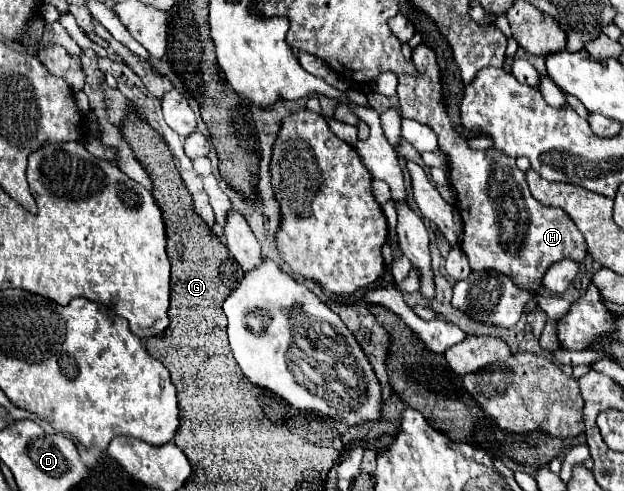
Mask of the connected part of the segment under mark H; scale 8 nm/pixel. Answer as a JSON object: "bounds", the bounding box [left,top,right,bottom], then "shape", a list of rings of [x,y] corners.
{"bounds":[398,43,584,291],"shape":[[[420,43],[414,47],[412,61],[418,67],[418,75],[398,77],[400,111],[404,117],[432,127],[432,131],[438,135],[440,151],[448,155],[450,187],[458,197],[454,207],[460,211],[464,225],[462,251],[470,261],[470,269],[494,269],[512,277],[518,287],[538,291],[538,283],[552,263],[564,257],[584,261],[584,235],[578,231],[566,211],[558,207],[546,207],[532,197],[524,173],[516,167],[516,159],[504,151],[496,151],[494,147],[486,151],[474,151],[468,145],[470,139],[452,127],[452,121],[446,113],[439,66],[430,46]]]}

